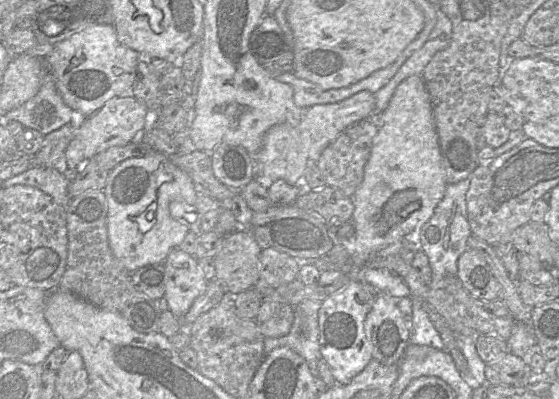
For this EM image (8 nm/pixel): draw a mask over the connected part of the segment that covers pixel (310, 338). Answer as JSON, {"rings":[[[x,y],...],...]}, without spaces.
{"rings":[[[305,300],[294,307],[295,315],[290,332],[282,337],[265,337],[264,354],[278,347],[289,347],[302,356],[314,378],[319,378],[319,361],[322,359],[319,346],[318,313],[321,301]]]}

